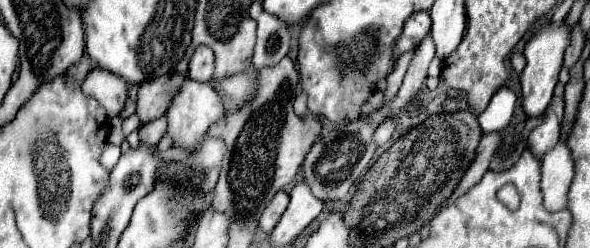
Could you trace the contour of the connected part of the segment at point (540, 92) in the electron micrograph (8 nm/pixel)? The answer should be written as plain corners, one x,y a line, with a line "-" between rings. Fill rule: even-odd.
567,21
543,25
527,41
527,45
523,49
523,57
525,57
527,65
525,65
523,73
521,73
523,109
525,109
527,117
541,117
547,111
547,105
549,105
549,101
553,97
553,89
557,85
557,77
559,77
559,71
561,71
561,65
563,65
563,53
569,47
569,31
571,29
573,29
573,25
569,25

